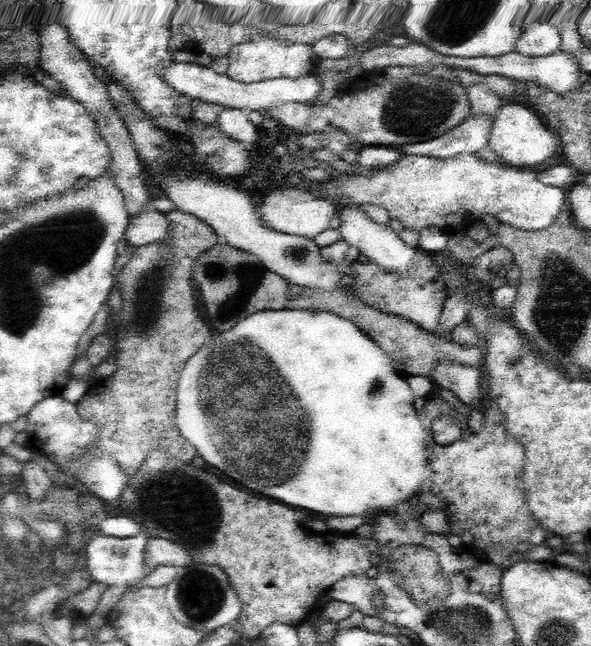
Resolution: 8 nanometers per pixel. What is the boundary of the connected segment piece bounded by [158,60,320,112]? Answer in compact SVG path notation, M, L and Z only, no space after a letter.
M174 60L164 64L158 70L158 74L170 88L174 88L174 92L188 94L192 100L214 102L214 104L222 104L226 108L238 108L238 110L248 110L248 112L252 112L252 110L266 112L266 108L270 108L272 104L284 104L284 102L312 104L320 94L316 74L302 76L302 78L296 78L296 80L284 78L284 80L262 80L262 82L256 82L256 84L244 84L240 80L230 78L228 74L216 74L208 66L190 64L190 62L174 62Z

